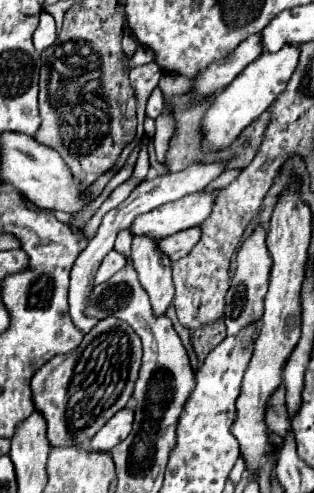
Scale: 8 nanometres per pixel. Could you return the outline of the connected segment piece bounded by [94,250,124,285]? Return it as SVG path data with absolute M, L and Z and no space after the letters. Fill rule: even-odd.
M116 250L108 252L94 276L94 284L107 282L108 278L112 278L122 266L124 266L124 256L120 256Z

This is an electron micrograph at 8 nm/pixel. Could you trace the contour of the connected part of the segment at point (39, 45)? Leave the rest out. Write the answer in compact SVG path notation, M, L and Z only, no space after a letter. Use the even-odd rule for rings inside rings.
M46 12L40 14L40 24L34 32L34 46L38 52L44 52L52 42L56 40L56 26L54 26L54 18Z

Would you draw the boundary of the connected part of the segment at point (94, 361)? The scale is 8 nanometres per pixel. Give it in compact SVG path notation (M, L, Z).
M108 316L92 328L80 346L64 356L54 356L32 378L34 410L46 420L46 436L50 446L82 448L90 440L88 450L110 452L132 430L132 410L122 410L132 396L142 360L140 336L120 318Z

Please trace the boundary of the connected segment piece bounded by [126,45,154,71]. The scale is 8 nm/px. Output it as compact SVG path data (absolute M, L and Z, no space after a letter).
M139 45L134 56L126 64L127 71L130 71L130 68L133 68L134 66L141 66L144 64L150 64L150 62L154 62L154 52L152 52L150 48L146 48L146 46L141 46L142 45Z

